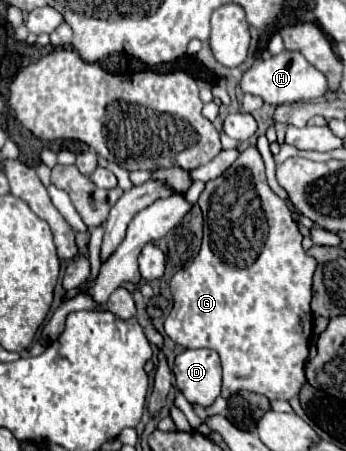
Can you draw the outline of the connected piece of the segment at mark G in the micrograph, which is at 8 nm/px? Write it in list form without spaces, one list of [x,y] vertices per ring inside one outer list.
[[[248,147],[246,151],[242,151],[238,155],[238,159],[230,165],[230,169],[226,169],[220,177],[216,177],[214,181],[208,181],[202,195],[200,195],[200,209],[204,213],[204,239],[202,239],[202,247],[198,257],[191,263],[186,263],[174,277],[170,283],[172,289],[172,297],[174,297],[174,307],[168,315],[168,319],[164,321],[164,331],[166,335],[186,347],[186,349],[200,349],[200,347],[208,347],[214,349],[220,359],[222,359],[222,397],[228,399],[232,393],[236,391],[254,391],[260,395],[266,395],[270,401],[282,399],[282,401],[290,401],[294,395],[300,393],[302,383],[306,381],[304,377],[304,361],[308,357],[308,339],[312,335],[312,311],[310,311],[310,297],[312,297],[312,275],[316,269],[316,259],[312,259],[310,255],[306,255],[306,251],[302,249],[302,233],[298,229],[298,223],[294,221],[290,209],[286,207],[284,199],[280,199],[270,185],[266,183],[266,175],[264,175],[264,163],[262,157],[258,153],[256,147]]]

